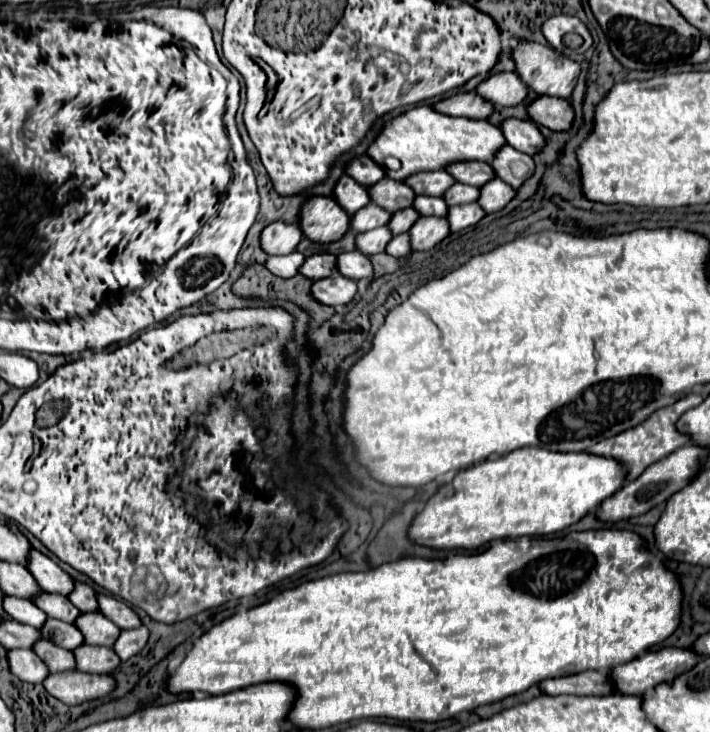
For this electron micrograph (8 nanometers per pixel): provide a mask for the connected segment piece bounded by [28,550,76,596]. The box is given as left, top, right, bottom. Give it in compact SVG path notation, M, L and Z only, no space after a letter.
M38 550L30 552L30 568L28 570L38 580L38 584L42 584L42 588L46 592L56 592L56 594L68 596L76 588L72 576L68 572L64 572L60 566L56 566L50 558L40 554Z

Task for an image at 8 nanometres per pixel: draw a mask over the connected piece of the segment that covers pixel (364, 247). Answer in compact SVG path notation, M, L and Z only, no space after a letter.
M388 226L386 228L374 228L374 232L362 232L356 236L358 250L366 256L384 252L386 246L390 244L390 240L392 240L392 232Z

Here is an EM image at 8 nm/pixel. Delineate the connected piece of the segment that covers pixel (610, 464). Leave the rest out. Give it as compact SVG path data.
M528 446L528 448L518 448L518 450L512 450L510 454L504 454L504 456L498 456L498 458L492 458L492 460L484 460L464 472L458 472L456 478L446 484L444 488L440 488L440 492L436 496L432 496L426 504L426 508L422 510L422 514L418 514L410 526L410 538L416 540L420 544L426 544L426 546L432 546L432 548L478 548L490 540L496 540L496 538L520 538L520 536L546 536L546 534L554 534L554 532L560 532L560 530L566 530L568 526L576 524L582 516L586 516L588 512L596 510L598 504L602 504L602 500L610 498L614 492L618 492L624 482L626 482L626 468L618 462L618 460L612 460L612 458L606 458L606 456L594 456L594 454L588 454L588 452L550 452L550 450L544 450L544 448L534 448L534 446Z

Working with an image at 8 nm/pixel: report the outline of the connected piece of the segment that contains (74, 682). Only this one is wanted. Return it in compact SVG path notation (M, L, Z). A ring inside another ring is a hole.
M74 670L50 674L44 680L44 688L48 688L48 694L58 698L66 706L80 706L84 702L108 696L112 690L116 690L116 680L112 676L84 674Z

